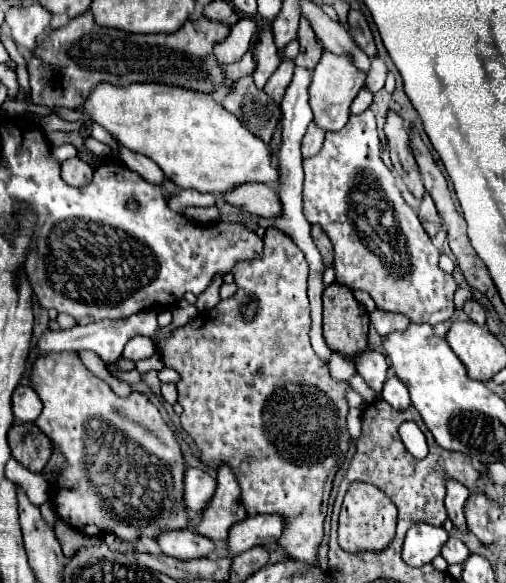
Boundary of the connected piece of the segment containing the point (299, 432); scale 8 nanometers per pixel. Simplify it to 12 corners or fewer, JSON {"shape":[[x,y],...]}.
{"shape":[[268,228],[238,292],[160,342],[182,428],[316,562],[348,382]]}

